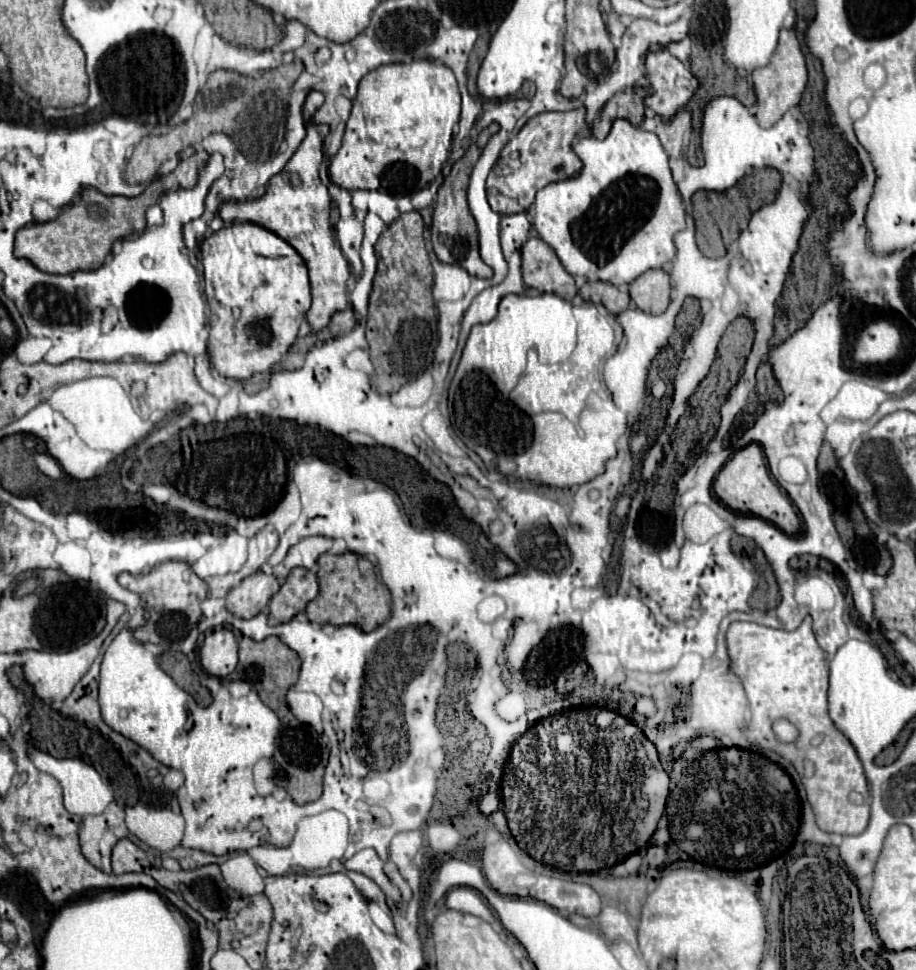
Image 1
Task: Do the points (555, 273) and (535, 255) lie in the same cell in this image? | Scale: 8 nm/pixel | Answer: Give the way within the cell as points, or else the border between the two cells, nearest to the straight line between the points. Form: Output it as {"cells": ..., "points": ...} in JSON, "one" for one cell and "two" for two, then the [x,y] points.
{"cells":"one","points":[[552,257]]}

